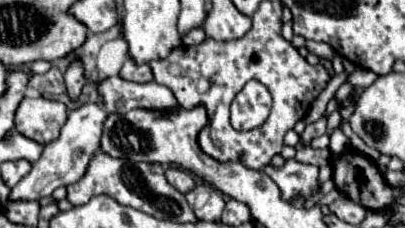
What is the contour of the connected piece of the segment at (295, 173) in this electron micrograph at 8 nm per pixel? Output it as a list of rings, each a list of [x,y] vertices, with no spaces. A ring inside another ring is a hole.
[[[286,159],[282,167],[266,165],[264,173],[278,185],[284,201],[290,201],[294,195],[310,197],[318,191],[318,167]]]

